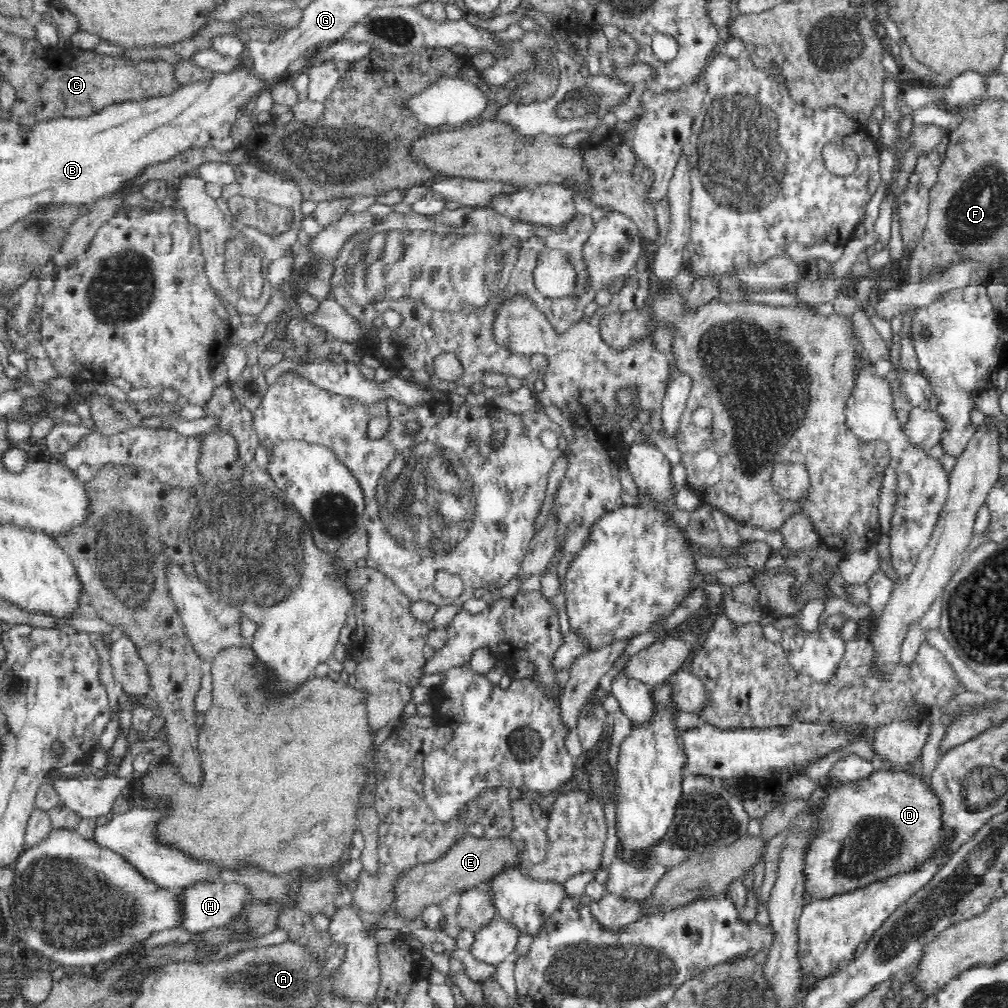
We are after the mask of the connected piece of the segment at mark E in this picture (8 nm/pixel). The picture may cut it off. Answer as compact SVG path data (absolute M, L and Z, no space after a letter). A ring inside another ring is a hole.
M466 836L462 840L458 840L448 854L444 854L442 858L438 858L430 864L418 864L416 868L404 872L399 878L397 883L397 888L395 889L398 902L396 902L396 909L398 909L398 914L402 916L407 915L410 918L418 917L423 908L428 905L433 905L434 903L441 903L443 900L450 898L451 896L456 896L458 893L466 891L472 886L480 883L489 883L498 876L502 870L506 868L514 868L514 866L527 864L526 855L526 844L522 842L521 839L512 839L510 836L506 837L494 837L493 839L488 839L486 836L476 838Z

